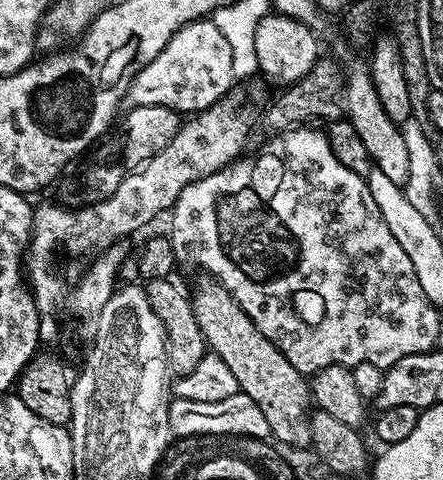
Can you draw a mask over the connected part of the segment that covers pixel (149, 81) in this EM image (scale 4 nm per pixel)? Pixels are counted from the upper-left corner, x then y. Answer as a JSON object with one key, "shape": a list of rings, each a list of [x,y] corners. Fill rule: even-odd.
{"shape":[[[210,18],[187,23],[174,37],[141,68],[136,70],[125,92],[131,107],[161,105],[180,113],[198,113],[219,102],[233,84],[233,63],[230,47]]]}

